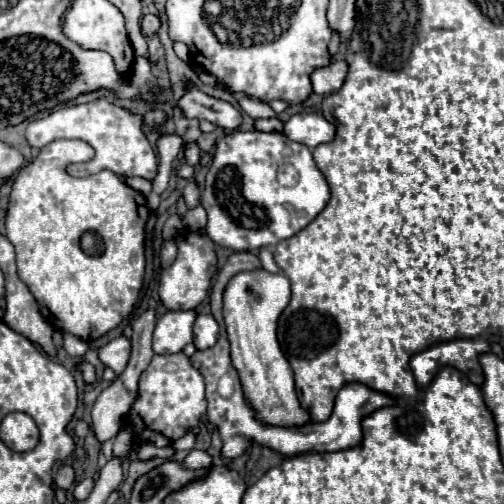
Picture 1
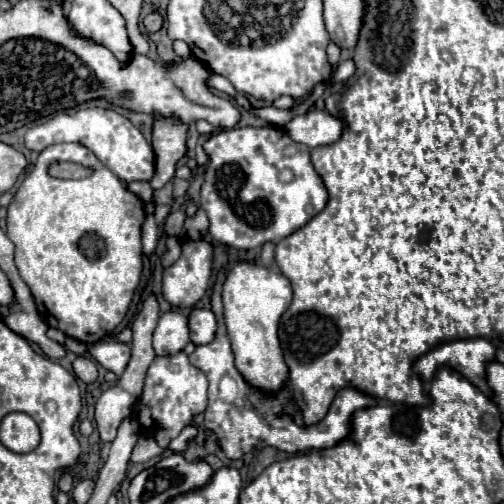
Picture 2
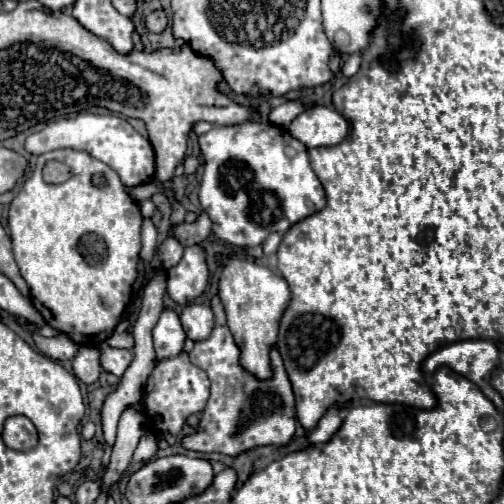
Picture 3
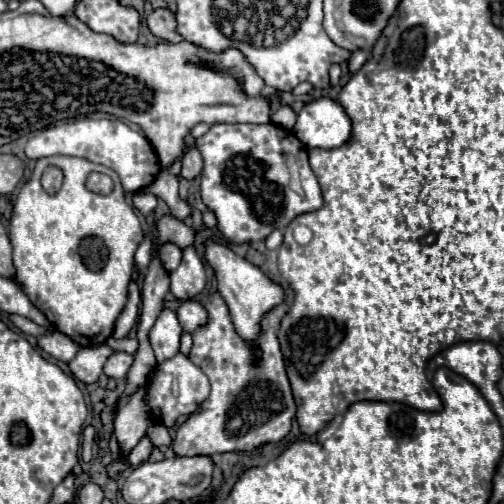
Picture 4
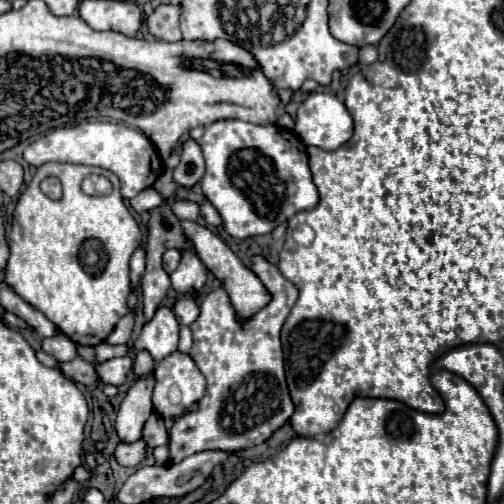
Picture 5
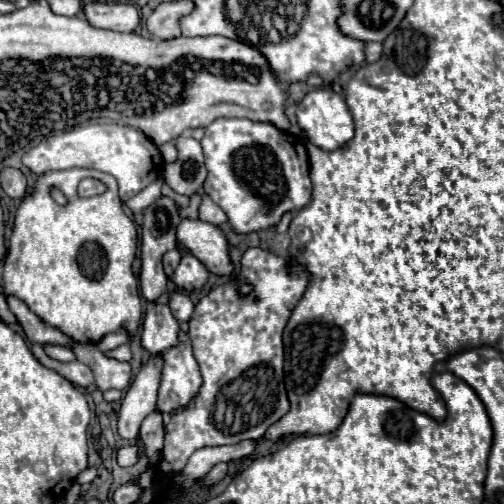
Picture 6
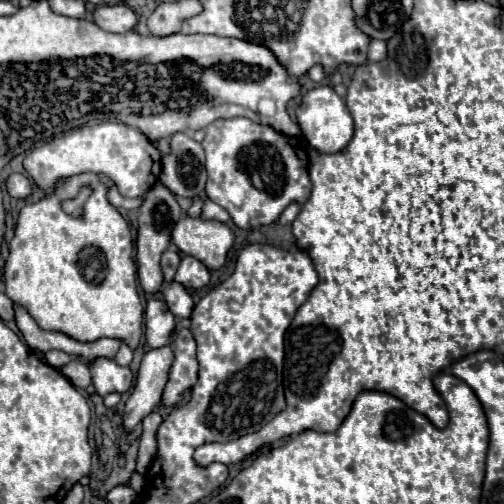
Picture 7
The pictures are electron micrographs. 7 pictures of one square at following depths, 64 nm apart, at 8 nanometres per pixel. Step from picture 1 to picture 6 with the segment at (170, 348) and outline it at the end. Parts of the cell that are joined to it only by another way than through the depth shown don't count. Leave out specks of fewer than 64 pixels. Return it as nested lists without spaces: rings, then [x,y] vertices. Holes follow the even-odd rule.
[[[150,302],[142,324],[142,346],[150,354],[164,354],[178,342],[178,320],[166,304]]]

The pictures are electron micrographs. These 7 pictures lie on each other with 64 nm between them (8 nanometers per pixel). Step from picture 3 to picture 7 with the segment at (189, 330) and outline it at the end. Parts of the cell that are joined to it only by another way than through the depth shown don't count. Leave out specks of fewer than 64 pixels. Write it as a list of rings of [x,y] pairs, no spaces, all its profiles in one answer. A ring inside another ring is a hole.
[[[176,280],[164,282],[162,294],[164,294],[164,302],[168,304],[170,312],[176,318],[188,318],[190,316],[190,312],[194,308],[194,300],[192,300],[192,296],[186,292],[186,288],[182,284],[176,284]]]

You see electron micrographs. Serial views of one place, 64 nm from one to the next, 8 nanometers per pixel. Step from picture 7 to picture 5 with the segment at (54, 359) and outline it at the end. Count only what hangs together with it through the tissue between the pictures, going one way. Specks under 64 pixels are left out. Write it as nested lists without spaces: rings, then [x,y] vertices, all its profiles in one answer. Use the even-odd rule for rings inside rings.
[[[60,334],[60,336],[56,336],[56,338],[46,338],[46,340],[42,342],[42,350],[44,350],[46,354],[54,356],[58,362],[74,360],[74,358],[78,356],[74,348],[76,348],[74,342],[72,342],[68,336],[64,336],[64,334]]]

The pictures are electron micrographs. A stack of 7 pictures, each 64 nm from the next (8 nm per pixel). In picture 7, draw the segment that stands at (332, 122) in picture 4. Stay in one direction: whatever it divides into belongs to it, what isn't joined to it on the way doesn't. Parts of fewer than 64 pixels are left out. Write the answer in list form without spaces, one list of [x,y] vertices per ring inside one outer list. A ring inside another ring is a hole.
[[[320,84],[314,90],[308,90],[302,98],[302,104],[296,110],[296,118],[298,124],[302,128],[304,138],[308,140],[308,144],[324,154],[336,154],[342,152],[346,148],[346,144],[352,138],[352,116],[344,104],[344,98],[340,98],[332,86],[328,84]]]

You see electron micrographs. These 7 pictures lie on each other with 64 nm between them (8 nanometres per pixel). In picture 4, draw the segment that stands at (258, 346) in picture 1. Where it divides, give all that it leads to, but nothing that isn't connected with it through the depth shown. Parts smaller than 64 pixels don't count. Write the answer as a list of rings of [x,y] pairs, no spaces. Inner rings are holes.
[[[212,238],[204,240],[204,258],[212,266],[214,274],[218,276],[218,282],[220,282],[218,292],[222,294],[224,302],[230,308],[230,316],[232,316],[236,332],[244,340],[254,340],[260,330],[258,322],[260,322],[262,314],[272,310],[276,304],[280,304],[284,300],[284,290],[278,284],[274,284],[258,266],[236,256],[228,246],[224,246]]]

